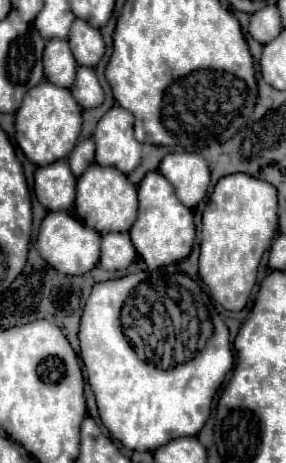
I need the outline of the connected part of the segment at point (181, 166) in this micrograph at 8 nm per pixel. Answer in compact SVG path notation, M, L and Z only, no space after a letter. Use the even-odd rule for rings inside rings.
M196 152L168 154L160 162L158 170L174 186L174 192L184 206L194 208L206 196L210 184L210 170L202 154Z

